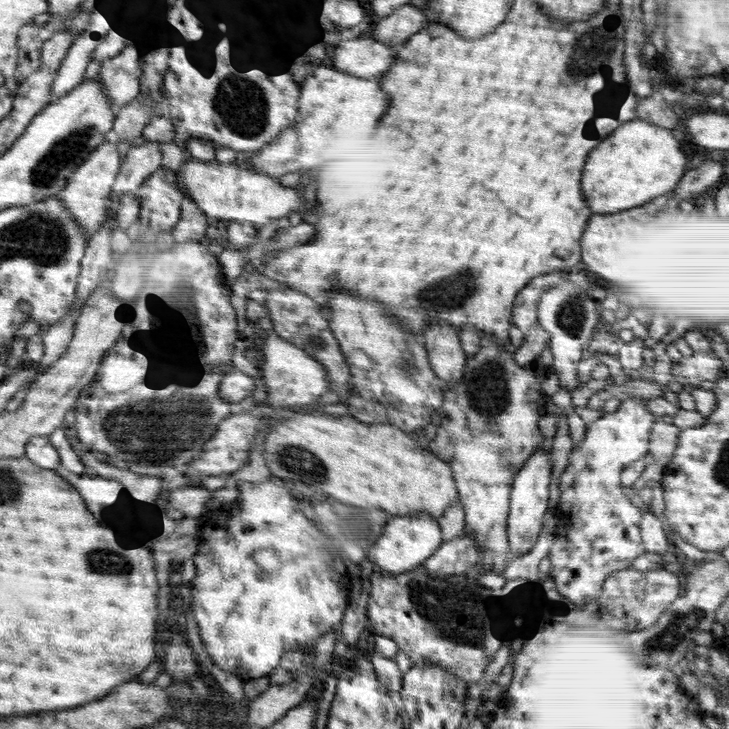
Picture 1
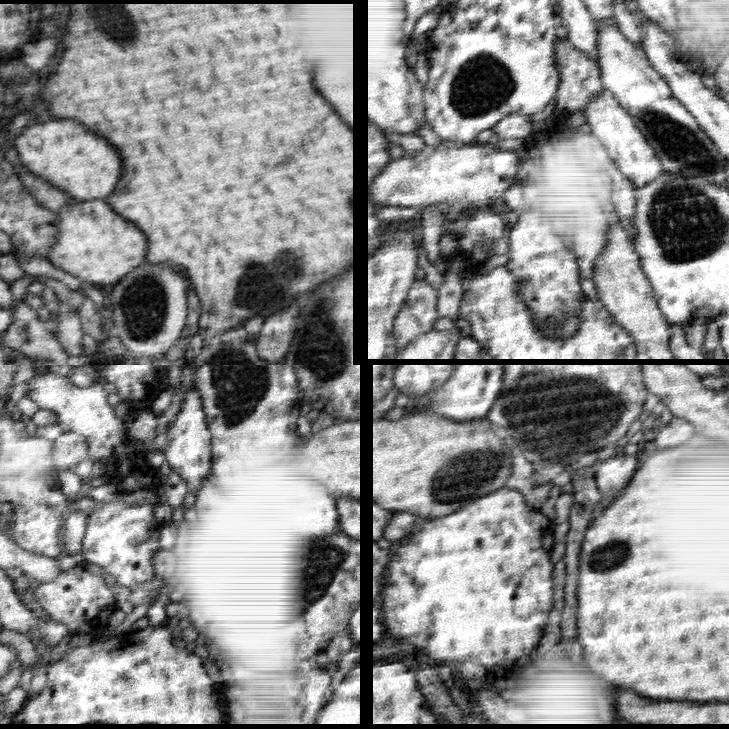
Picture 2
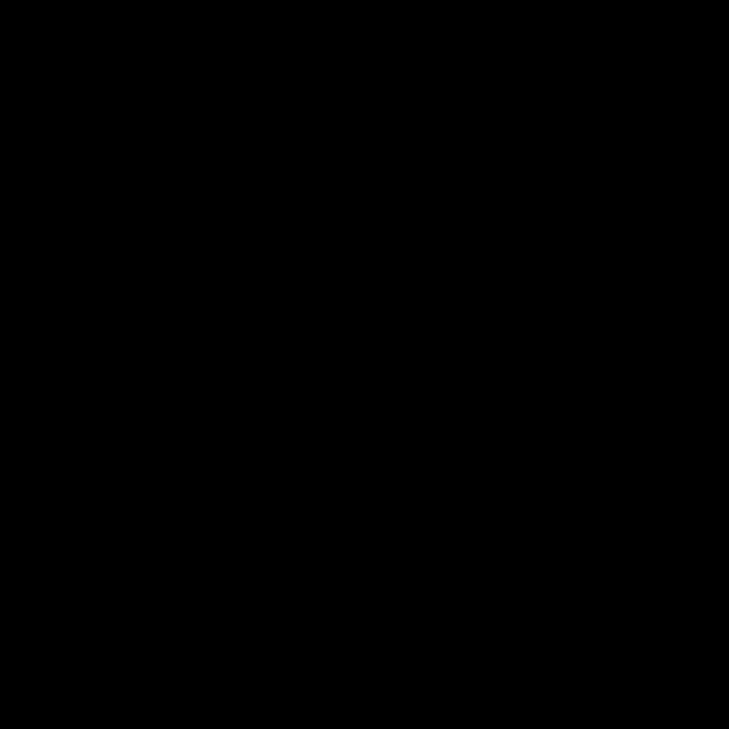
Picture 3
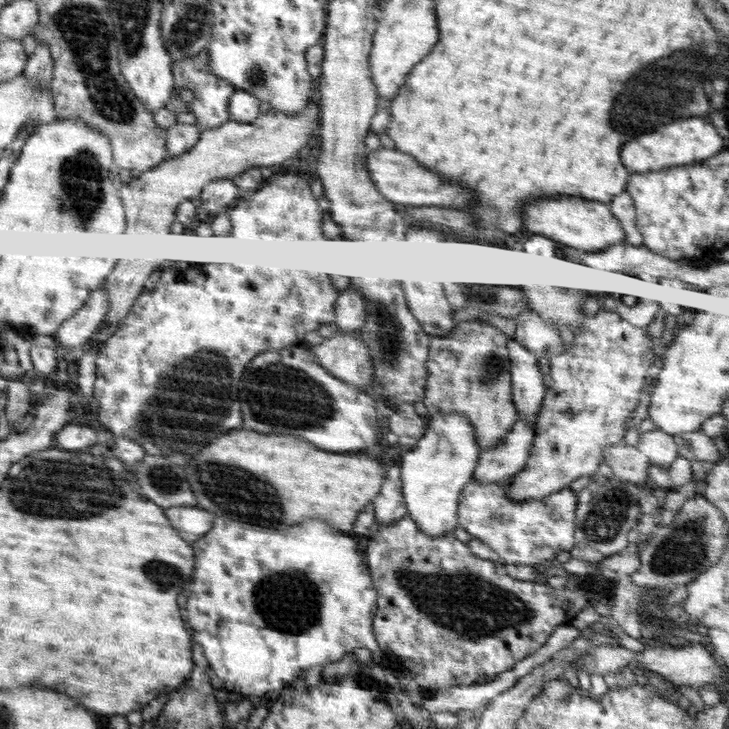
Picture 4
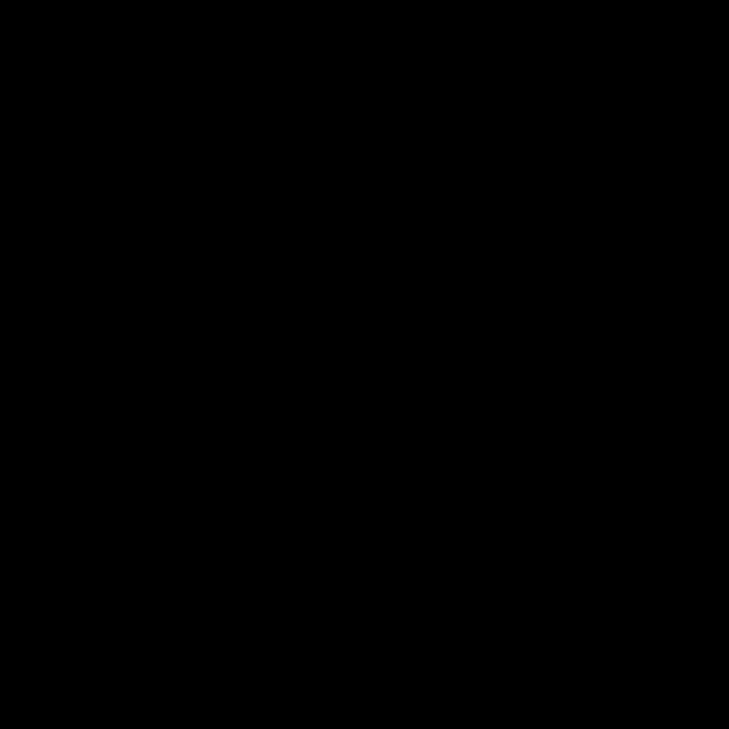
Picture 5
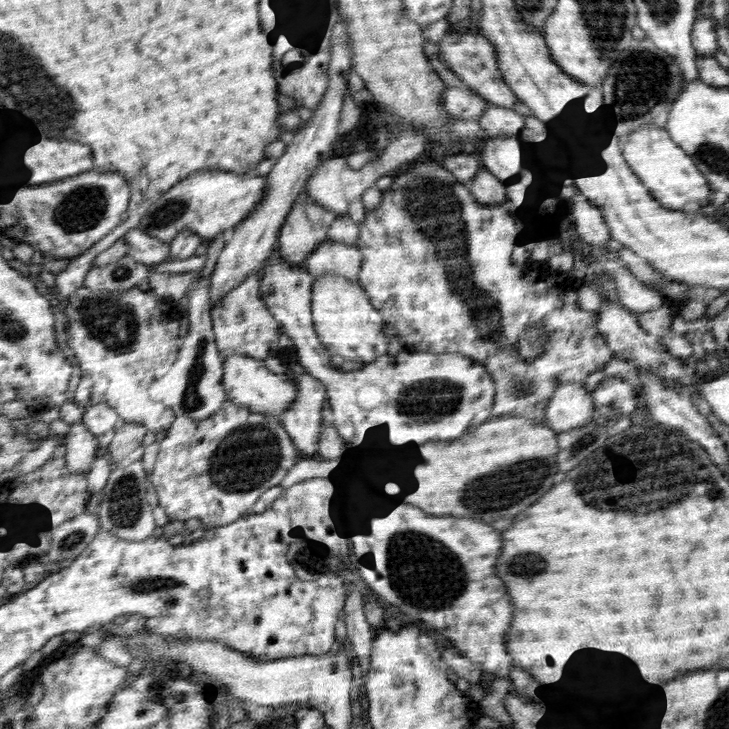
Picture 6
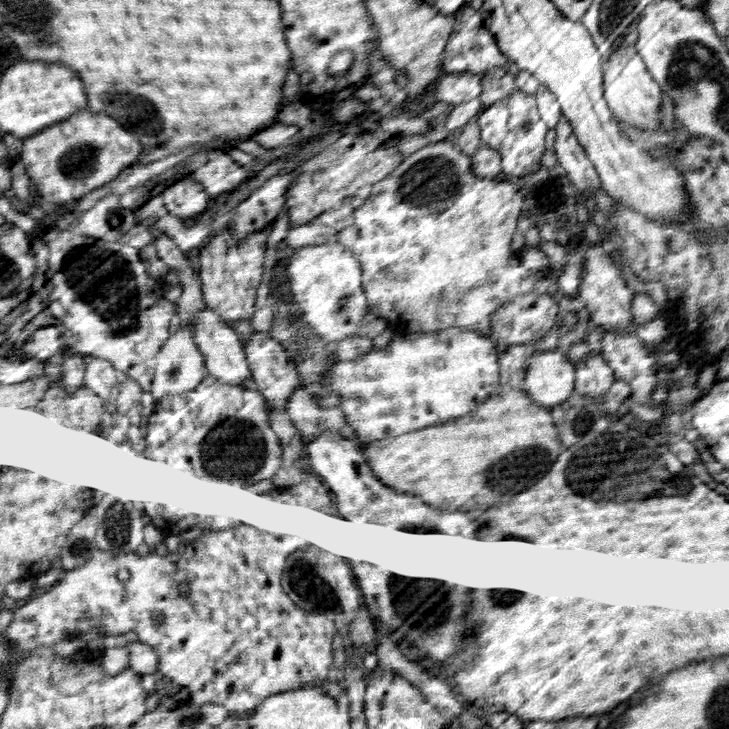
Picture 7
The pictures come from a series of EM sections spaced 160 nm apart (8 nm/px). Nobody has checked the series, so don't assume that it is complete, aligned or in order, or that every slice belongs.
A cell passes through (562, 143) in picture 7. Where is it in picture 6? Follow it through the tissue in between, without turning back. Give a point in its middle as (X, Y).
(591, 230)

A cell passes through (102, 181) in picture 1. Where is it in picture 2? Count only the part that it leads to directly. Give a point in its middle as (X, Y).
(609, 125)

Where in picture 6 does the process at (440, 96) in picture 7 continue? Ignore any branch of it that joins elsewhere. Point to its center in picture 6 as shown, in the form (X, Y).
(459, 102)

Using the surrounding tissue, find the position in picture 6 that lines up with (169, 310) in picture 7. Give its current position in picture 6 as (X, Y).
(178, 334)

